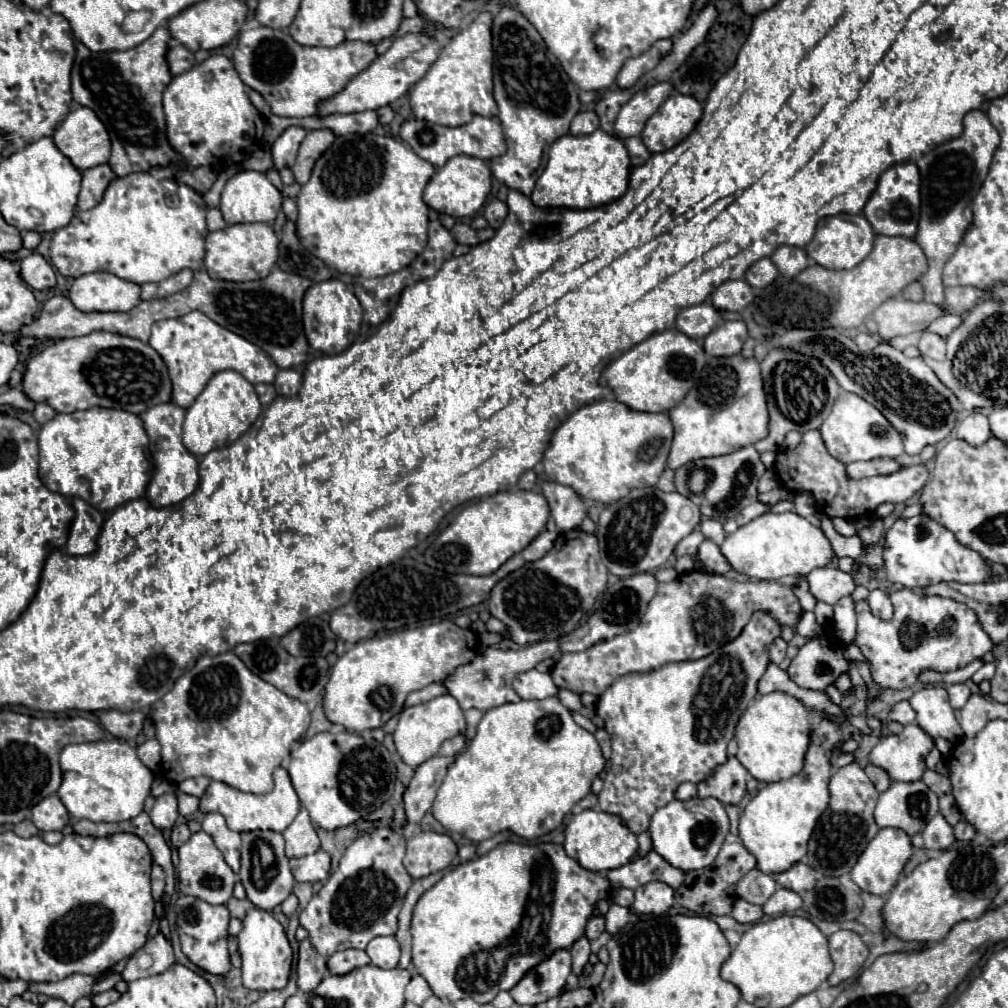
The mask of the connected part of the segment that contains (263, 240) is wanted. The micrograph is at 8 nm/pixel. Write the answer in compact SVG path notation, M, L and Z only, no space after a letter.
M231 224L223 230L209 232L205 238L205 256L203 268L211 278L231 280L231 282L247 282L251 278L267 278L267 274L275 268L277 262L277 246L279 238L275 236L269 224Z

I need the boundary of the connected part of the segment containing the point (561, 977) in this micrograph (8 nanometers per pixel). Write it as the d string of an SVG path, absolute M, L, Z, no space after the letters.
M557 950L551 958L529 970L525 978L509 992L517 1004L537 1006L549 998L559 996L561 988L571 974L571 954L567 950Z

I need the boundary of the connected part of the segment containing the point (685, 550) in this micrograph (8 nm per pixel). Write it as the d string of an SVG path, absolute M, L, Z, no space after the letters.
M695 530L695 532L691 532L689 536L685 536L685 538L677 544L675 554L677 554L677 556L683 556L683 554L697 554L699 544L701 544L703 540L705 540L705 536L703 536L699 530Z

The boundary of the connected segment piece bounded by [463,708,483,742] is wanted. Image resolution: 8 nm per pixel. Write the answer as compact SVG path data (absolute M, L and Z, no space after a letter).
M467 710L465 712L465 720L467 720L467 728L465 728L465 738L467 738L467 742L471 742L471 738L475 736L475 730L477 730L477 724L479 724L479 720L481 720L481 716L483 716L483 712L481 710Z

